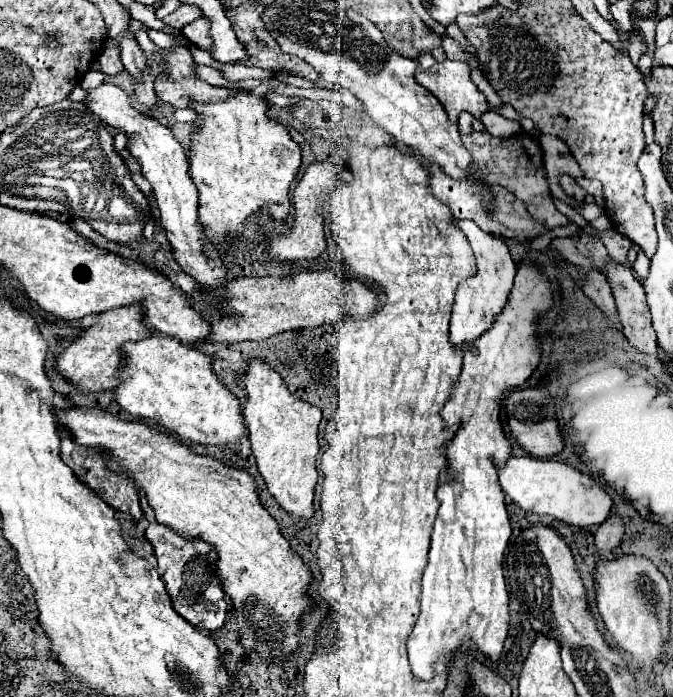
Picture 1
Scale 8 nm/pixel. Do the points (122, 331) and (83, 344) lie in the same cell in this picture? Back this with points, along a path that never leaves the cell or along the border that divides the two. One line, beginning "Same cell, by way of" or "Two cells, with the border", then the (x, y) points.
Same cell, by way of (96, 334)

